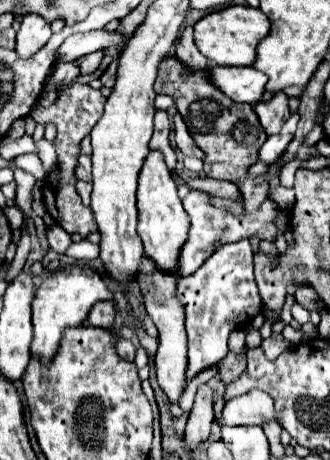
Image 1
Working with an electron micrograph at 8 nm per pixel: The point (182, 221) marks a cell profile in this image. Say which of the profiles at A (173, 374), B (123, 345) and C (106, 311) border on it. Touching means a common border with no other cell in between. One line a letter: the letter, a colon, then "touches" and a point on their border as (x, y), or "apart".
A: touches (160, 267)
B: apart
C: apart

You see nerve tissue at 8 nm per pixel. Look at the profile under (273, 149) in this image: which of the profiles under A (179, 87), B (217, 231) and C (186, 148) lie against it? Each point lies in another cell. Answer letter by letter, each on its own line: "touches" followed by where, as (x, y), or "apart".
A: touches (260, 147)
B: apart
C: apart

